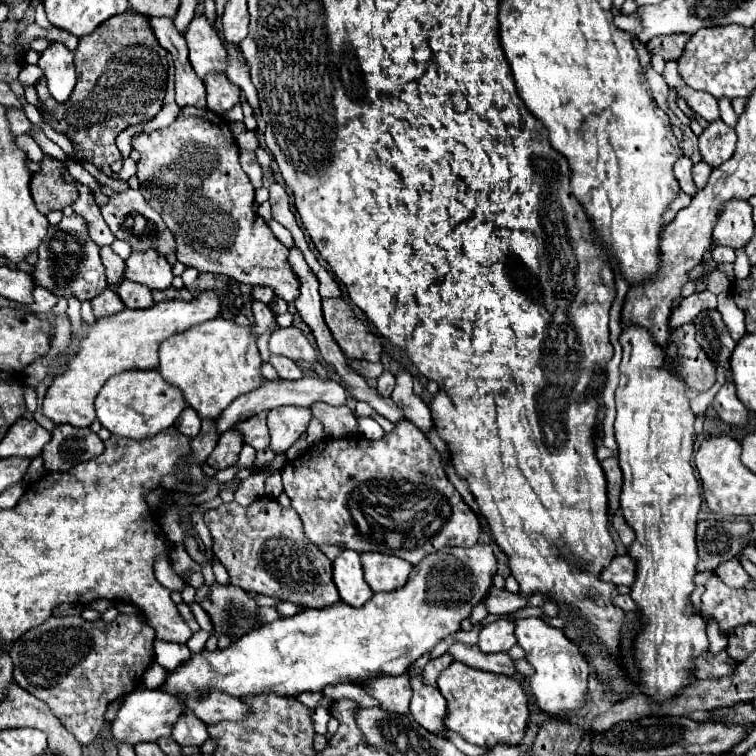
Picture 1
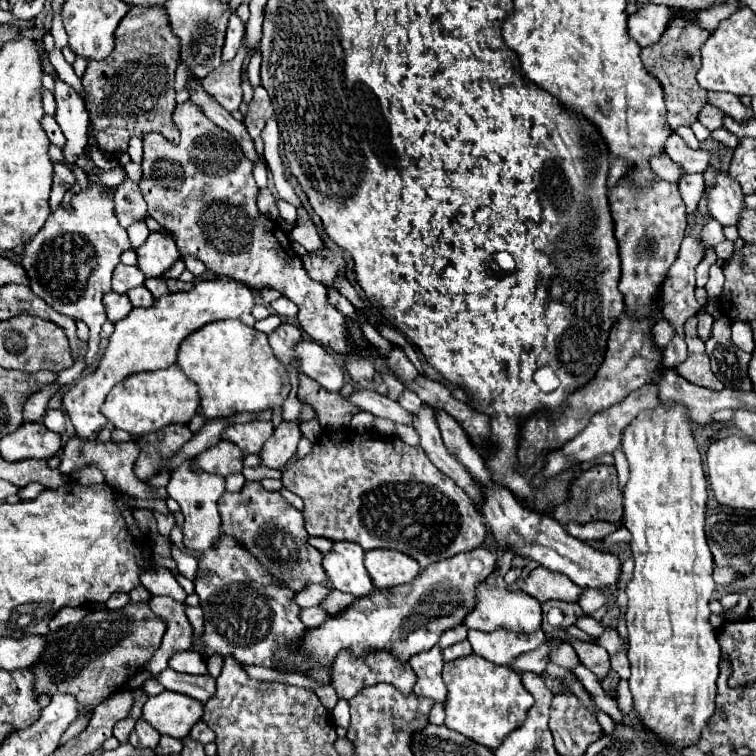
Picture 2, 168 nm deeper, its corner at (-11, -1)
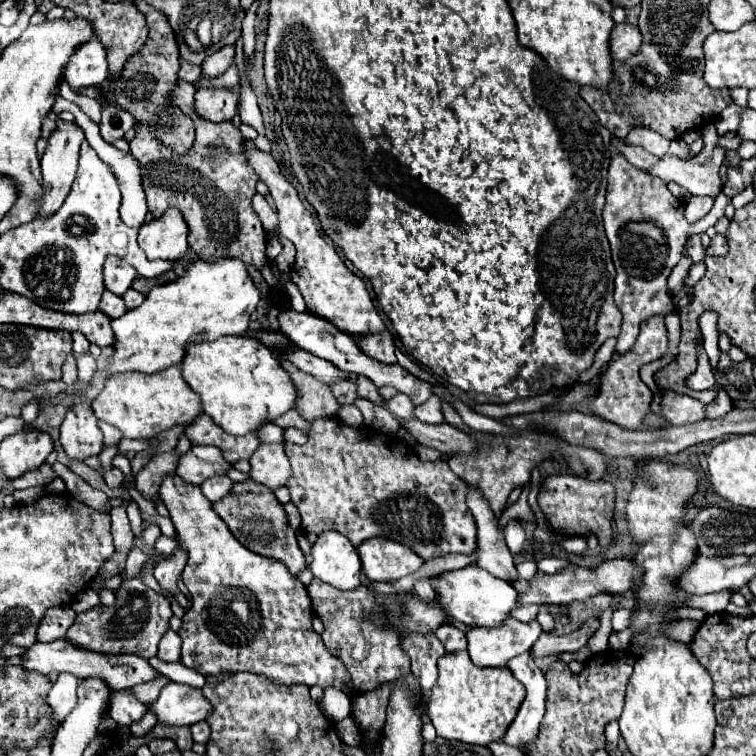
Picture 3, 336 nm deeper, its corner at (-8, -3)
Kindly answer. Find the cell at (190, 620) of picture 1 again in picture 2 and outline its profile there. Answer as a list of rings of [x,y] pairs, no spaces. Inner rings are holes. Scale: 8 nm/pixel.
[[[148,567],[140,575],[140,583],[150,591],[150,595],[168,595],[180,603],[184,603],[186,599],[184,589],[178,585],[174,575],[162,567]]]

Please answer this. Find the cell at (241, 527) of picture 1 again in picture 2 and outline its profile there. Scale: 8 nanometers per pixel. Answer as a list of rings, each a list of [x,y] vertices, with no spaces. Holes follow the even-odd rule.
[[[246,481],[242,491],[224,493],[218,511],[222,517],[222,531],[242,543],[272,575],[280,577],[292,591],[304,589],[308,583],[330,587],[322,569],[322,553],[308,543],[304,517],[278,491],[266,491],[260,481]]]

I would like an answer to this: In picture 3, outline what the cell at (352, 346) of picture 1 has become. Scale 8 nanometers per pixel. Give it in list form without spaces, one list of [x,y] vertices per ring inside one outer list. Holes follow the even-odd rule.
[[[357,375],[357,393],[359,393],[359,397],[365,397],[365,399],[369,399],[369,401],[373,401],[373,403],[383,403],[383,399],[381,399],[381,395],[377,393],[377,387],[365,377],[365,375]]]

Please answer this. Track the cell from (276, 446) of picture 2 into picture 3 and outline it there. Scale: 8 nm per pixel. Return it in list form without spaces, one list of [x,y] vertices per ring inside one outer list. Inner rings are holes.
[[[265,443],[251,455],[251,479],[267,485],[271,491],[285,485],[291,473],[283,443]]]

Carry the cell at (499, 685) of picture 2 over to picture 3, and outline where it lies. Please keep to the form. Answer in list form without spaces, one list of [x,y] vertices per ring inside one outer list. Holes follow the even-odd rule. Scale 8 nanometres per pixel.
[[[467,651],[445,653],[439,659],[437,667],[439,667],[439,679],[437,679],[437,685],[431,689],[431,697],[429,697],[429,705],[427,705],[427,715],[437,729],[437,735],[451,739],[451,741],[465,741],[465,743],[473,743],[473,745],[489,745],[493,741],[501,741],[507,727],[515,719],[519,705],[525,699],[525,687],[513,677],[511,669],[509,667],[481,669],[471,663]]]

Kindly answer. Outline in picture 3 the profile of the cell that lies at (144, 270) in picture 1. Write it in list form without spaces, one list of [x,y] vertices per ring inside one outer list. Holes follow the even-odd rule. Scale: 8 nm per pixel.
[[[167,209],[161,219],[153,219],[139,229],[139,247],[149,261],[179,261],[187,255],[187,223],[177,209]]]

